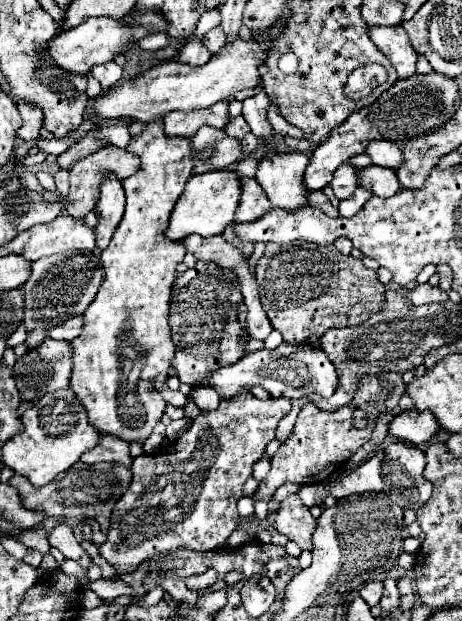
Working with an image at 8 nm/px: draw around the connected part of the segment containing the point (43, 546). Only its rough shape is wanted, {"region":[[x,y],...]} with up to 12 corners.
{"region":[[23,531],[17,539],[47,555],[47,531]]}

